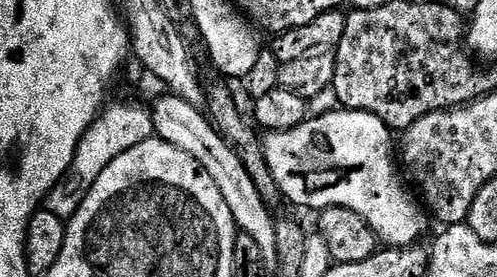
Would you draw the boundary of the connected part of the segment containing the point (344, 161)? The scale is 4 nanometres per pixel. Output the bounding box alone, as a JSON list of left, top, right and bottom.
[263,107,430,247]

